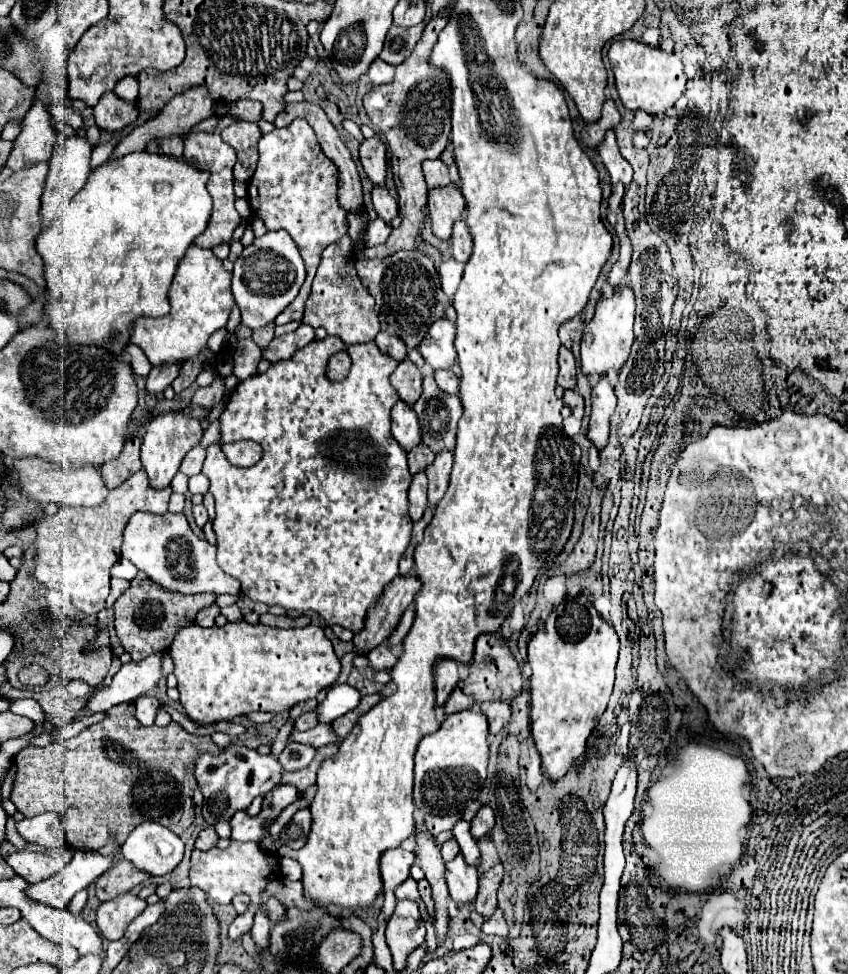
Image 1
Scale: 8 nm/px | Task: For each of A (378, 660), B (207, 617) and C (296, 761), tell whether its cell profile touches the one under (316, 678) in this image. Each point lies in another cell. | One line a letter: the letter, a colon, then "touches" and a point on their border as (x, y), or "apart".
A: apart
B: touches (204, 627)
C: apart

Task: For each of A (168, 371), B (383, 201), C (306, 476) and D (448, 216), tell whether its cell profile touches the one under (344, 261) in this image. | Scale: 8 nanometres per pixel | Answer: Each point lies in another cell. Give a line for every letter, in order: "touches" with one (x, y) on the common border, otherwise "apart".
A: apart
B: apart
C: touches (346, 343)
D: apart

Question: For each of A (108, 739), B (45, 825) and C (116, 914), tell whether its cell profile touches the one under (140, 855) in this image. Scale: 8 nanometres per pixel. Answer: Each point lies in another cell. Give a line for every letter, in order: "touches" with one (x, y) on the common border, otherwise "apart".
A: touches (150, 821)
B: apart
C: apart

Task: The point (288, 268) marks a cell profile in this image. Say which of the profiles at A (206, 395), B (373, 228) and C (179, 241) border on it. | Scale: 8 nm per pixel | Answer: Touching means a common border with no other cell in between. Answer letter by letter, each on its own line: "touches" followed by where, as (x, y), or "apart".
A: apart
B: apart
C: apart

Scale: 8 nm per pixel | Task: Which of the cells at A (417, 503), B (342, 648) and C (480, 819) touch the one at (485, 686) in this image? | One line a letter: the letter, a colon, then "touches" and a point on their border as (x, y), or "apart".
A: apart
B: apart
C: apart

